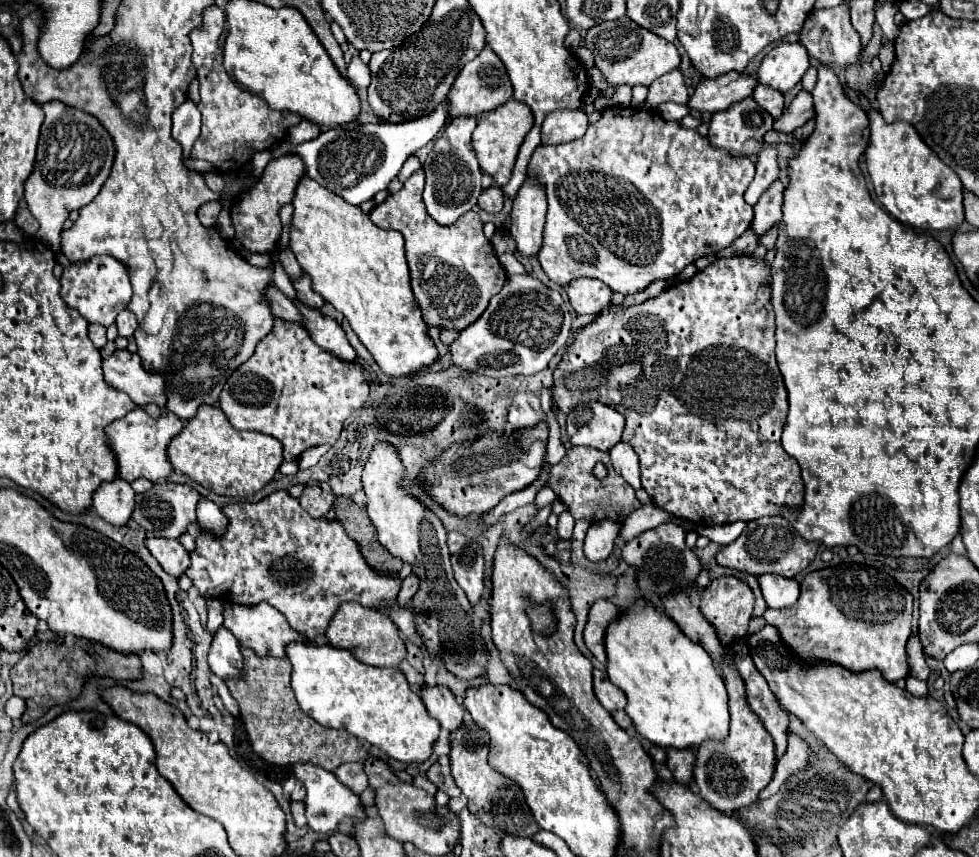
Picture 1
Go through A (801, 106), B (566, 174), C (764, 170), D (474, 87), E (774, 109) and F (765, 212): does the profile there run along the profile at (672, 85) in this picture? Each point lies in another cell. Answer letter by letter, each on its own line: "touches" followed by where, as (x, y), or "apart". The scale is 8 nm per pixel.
A: apart
B: touches (649, 109)
C: apart
D: apart
E: apart
F: apart

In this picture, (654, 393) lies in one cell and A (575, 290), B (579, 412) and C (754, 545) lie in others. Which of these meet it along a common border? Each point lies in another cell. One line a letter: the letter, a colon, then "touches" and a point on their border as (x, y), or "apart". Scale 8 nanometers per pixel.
A: touches (603, 311)
B: touches (601, 403)
C: touches (762, 517)

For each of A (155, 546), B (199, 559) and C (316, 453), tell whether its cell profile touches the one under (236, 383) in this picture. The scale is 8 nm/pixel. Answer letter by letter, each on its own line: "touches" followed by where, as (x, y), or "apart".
A: apart
B: apart
C: touches (313, 446)

